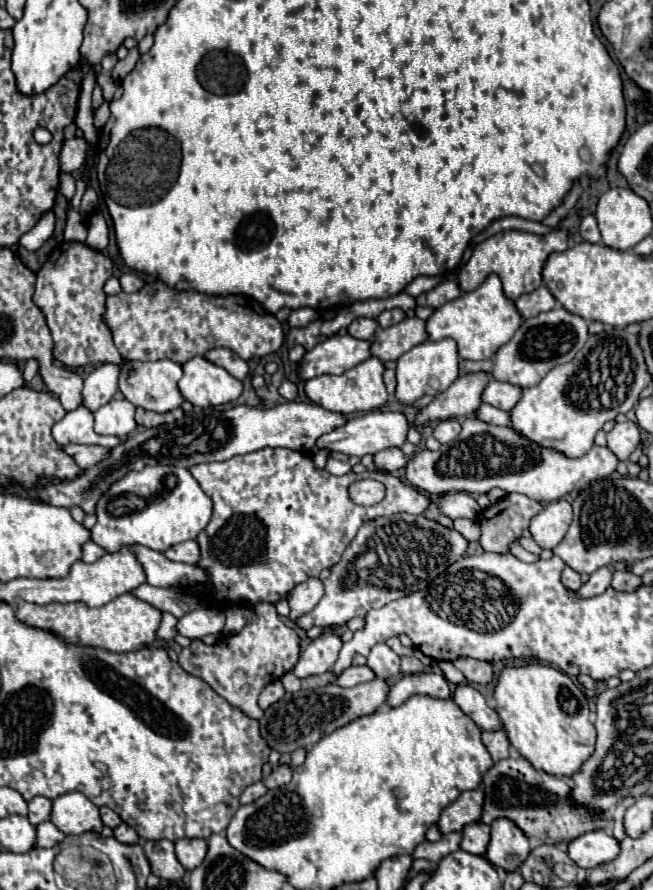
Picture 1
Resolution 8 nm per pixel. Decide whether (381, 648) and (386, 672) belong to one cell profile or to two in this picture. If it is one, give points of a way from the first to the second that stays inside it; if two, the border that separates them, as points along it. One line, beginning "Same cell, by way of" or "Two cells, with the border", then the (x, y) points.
Same cell, by way of (387, 671)

